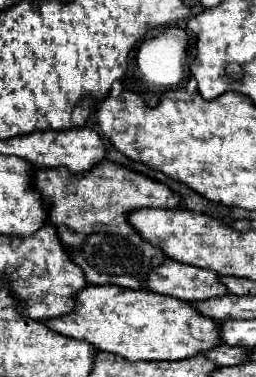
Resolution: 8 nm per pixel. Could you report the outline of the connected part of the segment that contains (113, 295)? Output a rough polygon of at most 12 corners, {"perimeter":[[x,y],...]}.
{"perimeter":[[87,285],[41,323],[127,361],[221,345],[217,323],[147,289]]}

